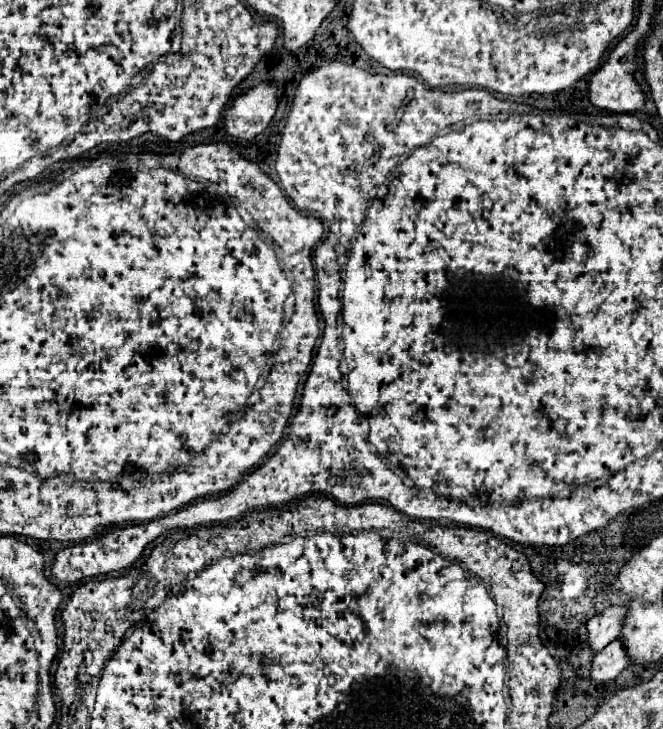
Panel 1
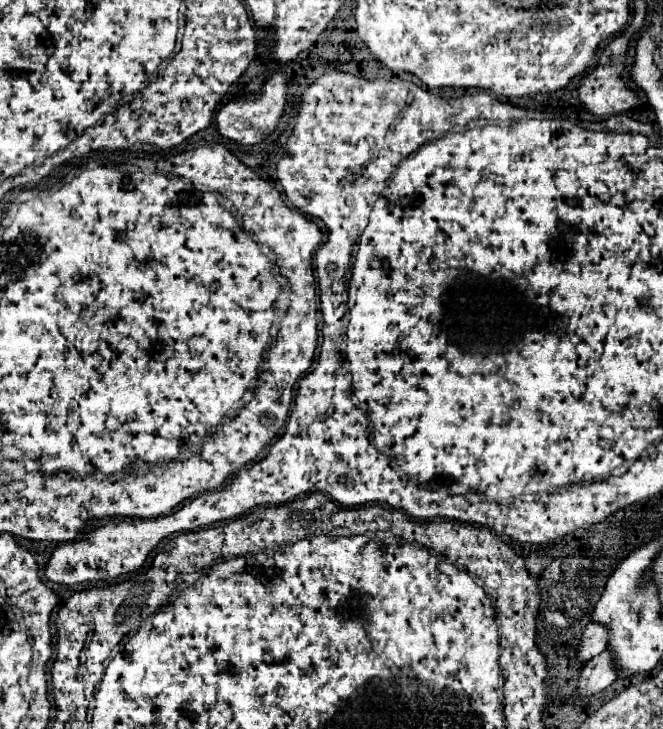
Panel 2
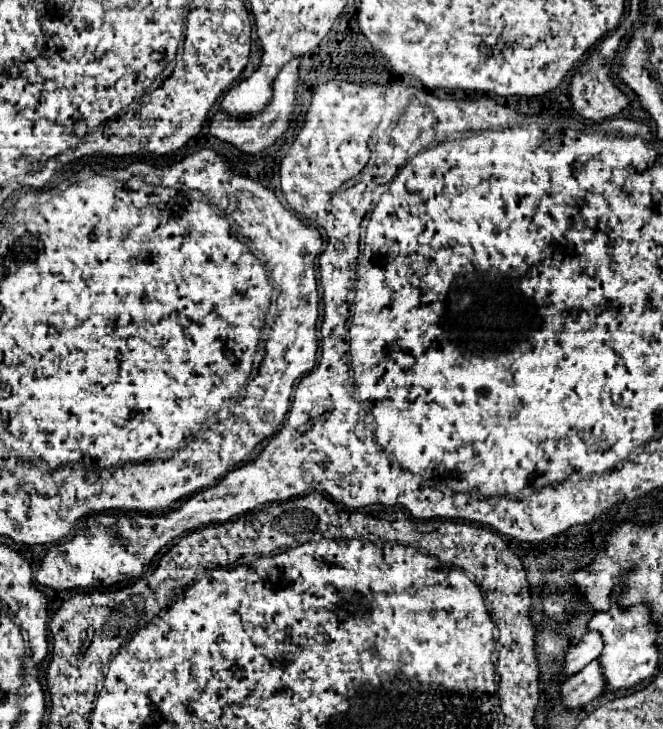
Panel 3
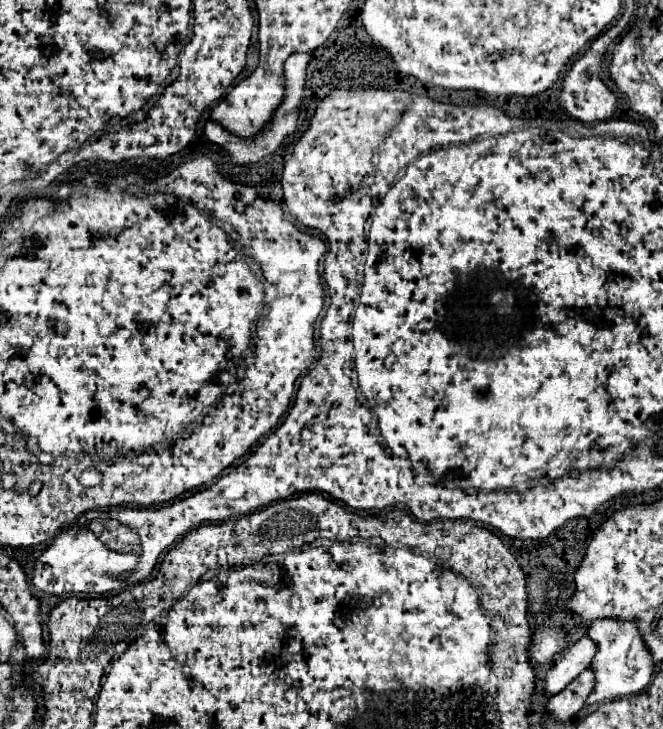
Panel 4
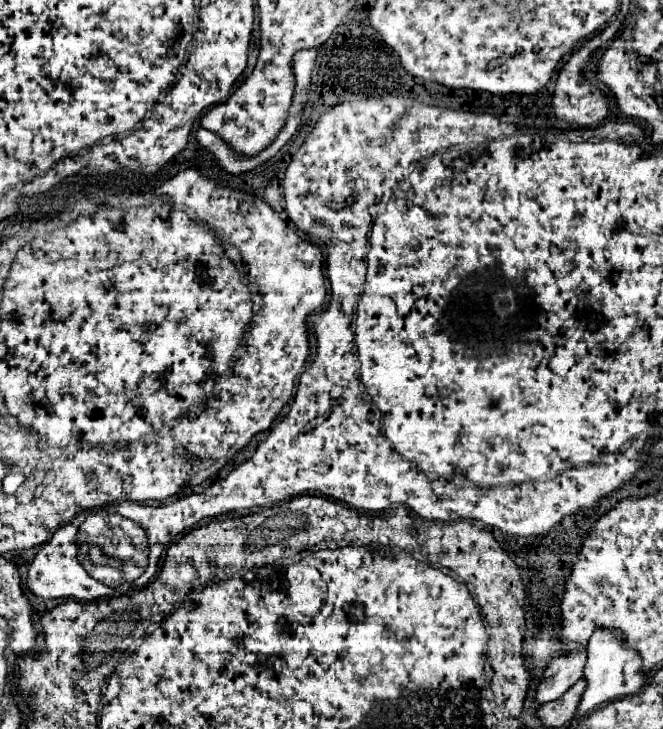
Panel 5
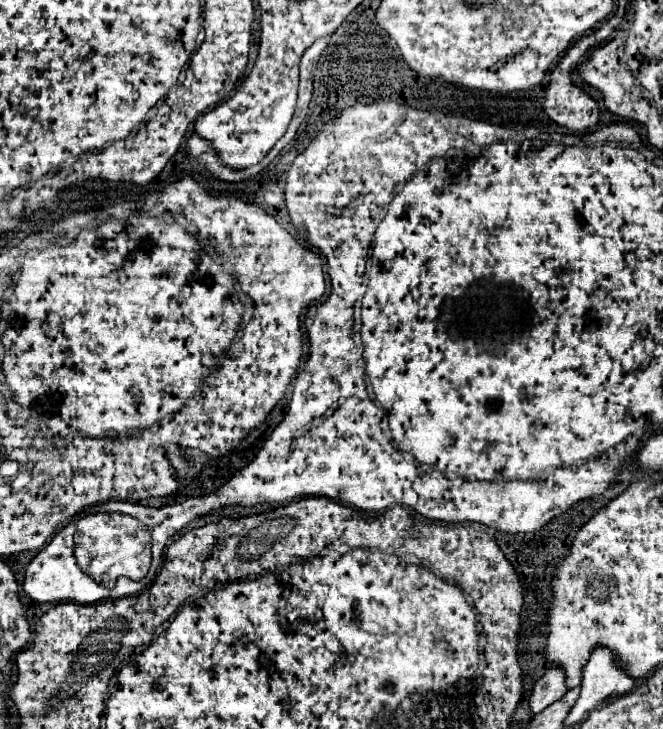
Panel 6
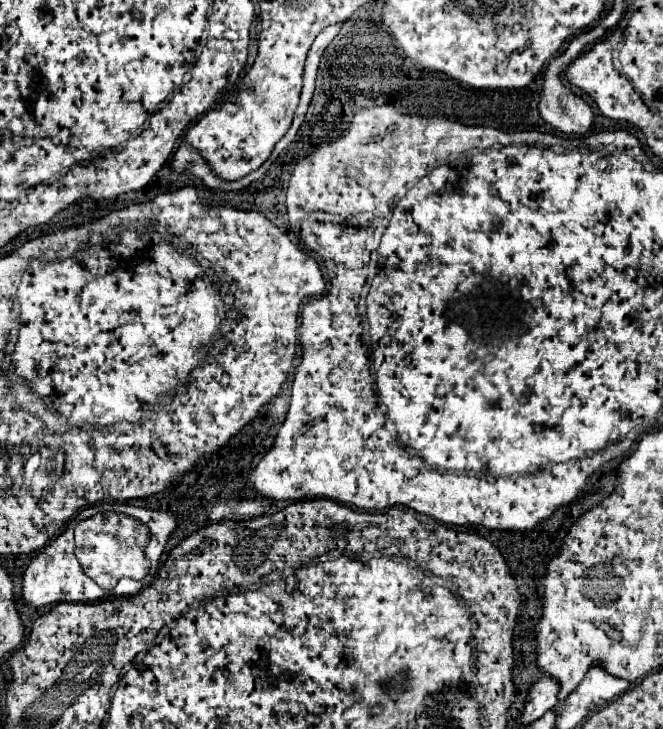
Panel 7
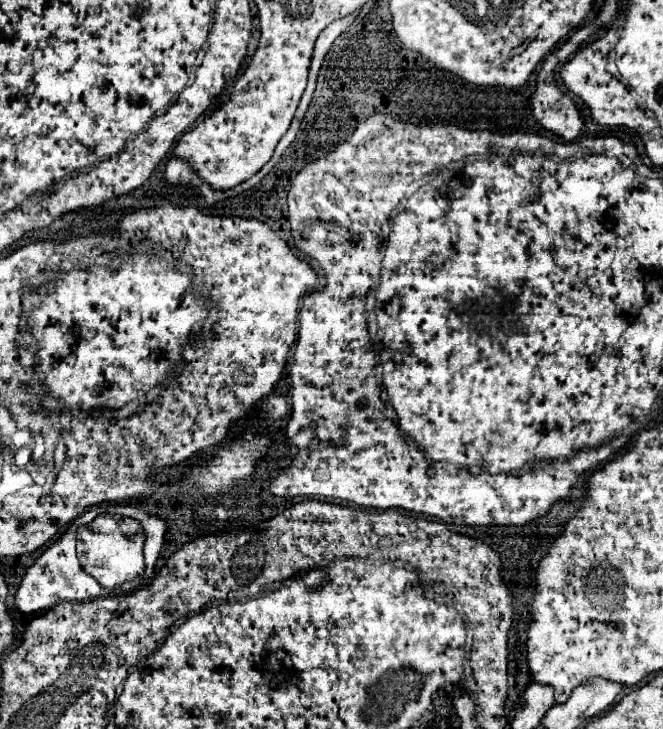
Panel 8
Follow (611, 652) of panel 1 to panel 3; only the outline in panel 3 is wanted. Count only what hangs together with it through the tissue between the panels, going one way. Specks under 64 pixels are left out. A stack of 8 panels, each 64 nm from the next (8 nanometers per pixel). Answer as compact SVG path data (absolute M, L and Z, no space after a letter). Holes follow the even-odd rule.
M594 660L560 686L560 702L566 710L576 710L598 698L602 690L604 690L604 676L600 672L598 660Z

